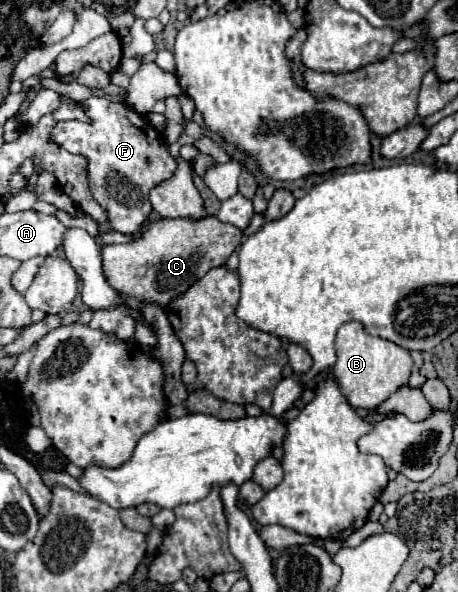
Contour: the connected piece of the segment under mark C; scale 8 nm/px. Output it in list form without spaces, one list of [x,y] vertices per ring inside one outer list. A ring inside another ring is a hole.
[[[216,216],[202,220],[156,220],[148,224],[140,240],[128,244],[104,244],[102,266],[112,288],[138,302],[156,302],[168,306],[174,296],[182,294],[194,280],[202,278],[210,268],[222,266],[242,242],[242,230],[220,222]]]

